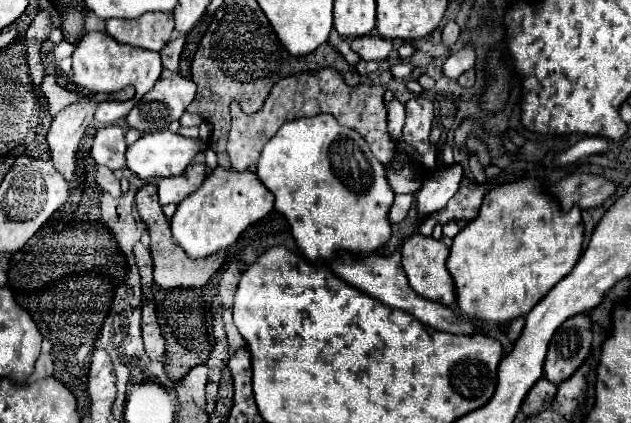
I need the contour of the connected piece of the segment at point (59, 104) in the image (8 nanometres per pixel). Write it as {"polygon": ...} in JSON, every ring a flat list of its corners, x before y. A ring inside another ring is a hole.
{"polygon":[[45,76,43,84,41,84,41,90,45,92,45,98,47,98,47,104,49,104,49,114,51,116,57,116,59,110,63,110,65,106,73,104,75,100,79,100,81,96,75,94,75,92,69,92,65,88,61,88,55,80,55,76]]}

